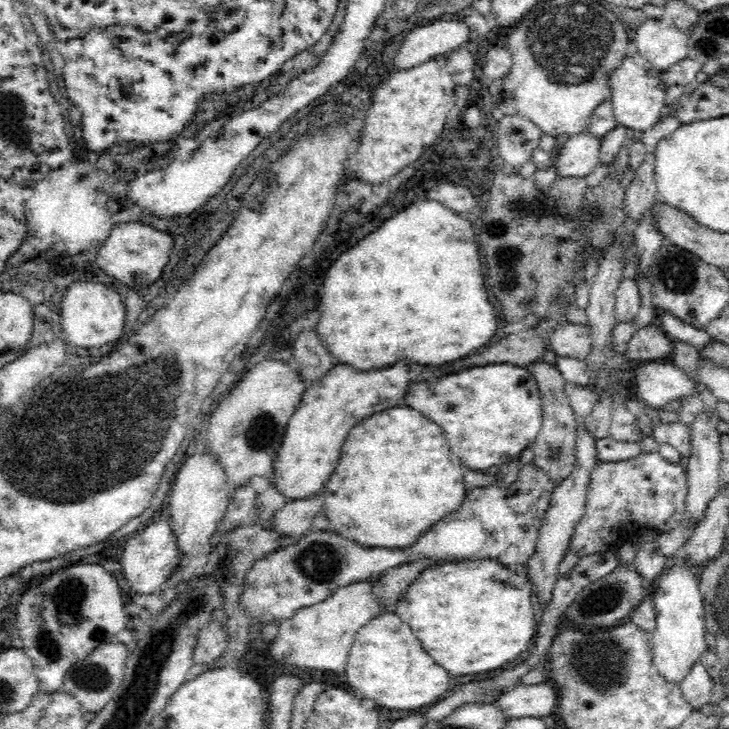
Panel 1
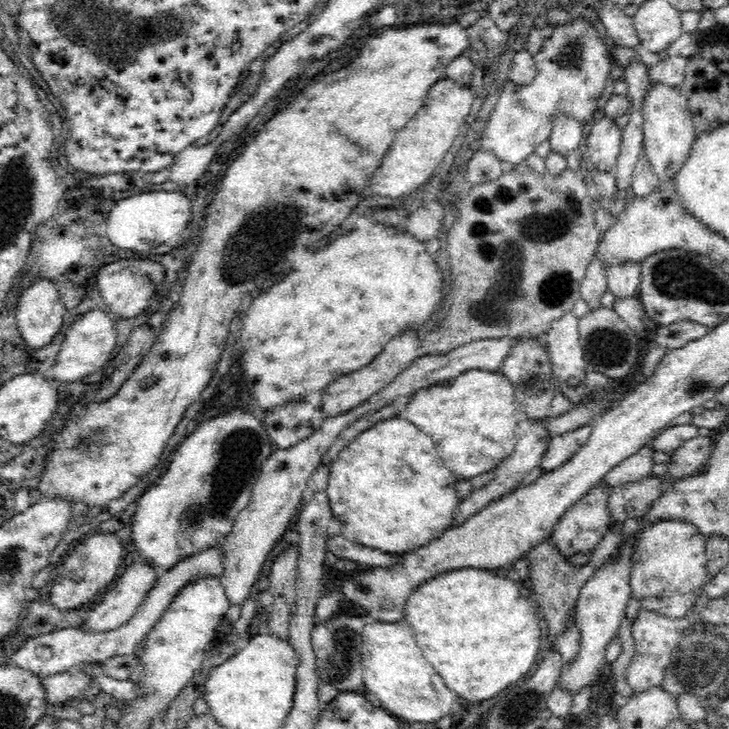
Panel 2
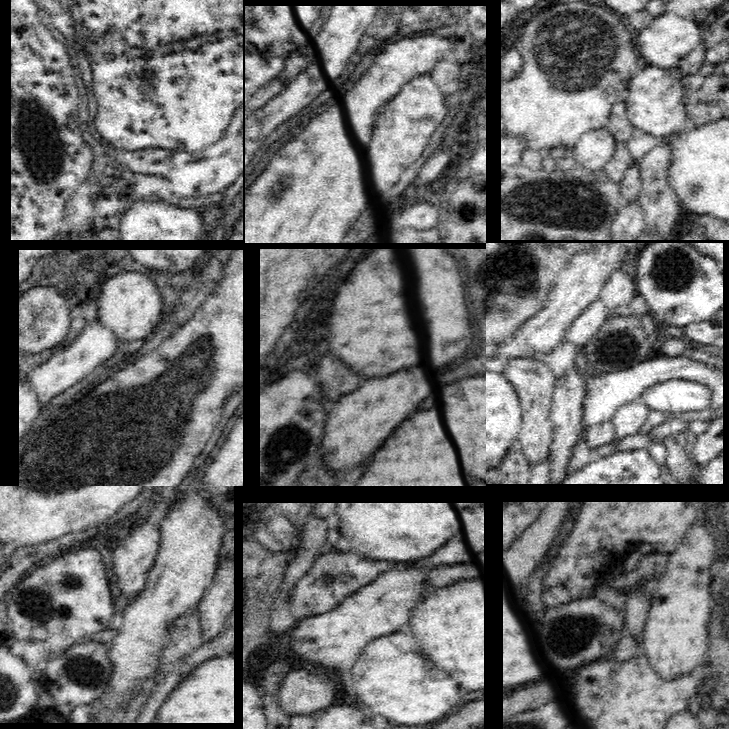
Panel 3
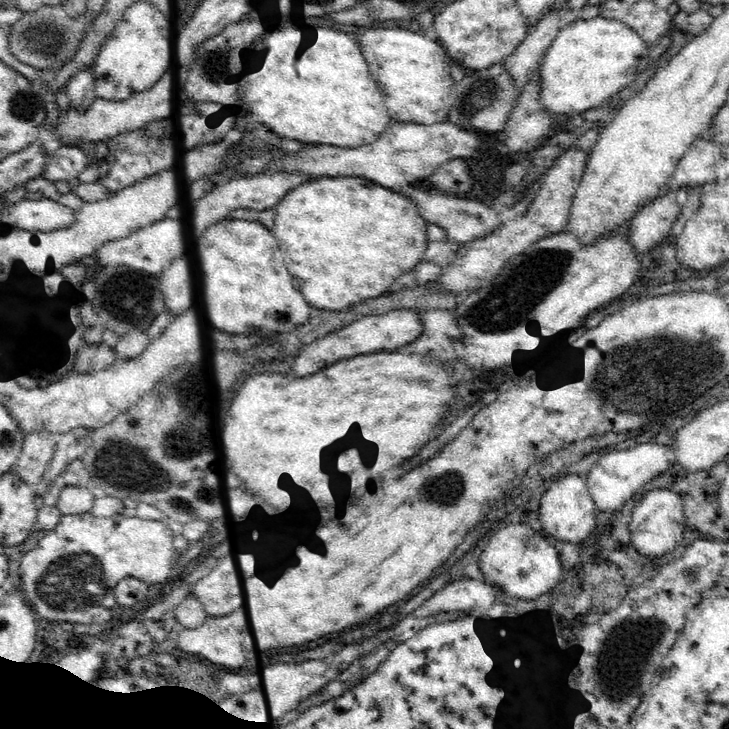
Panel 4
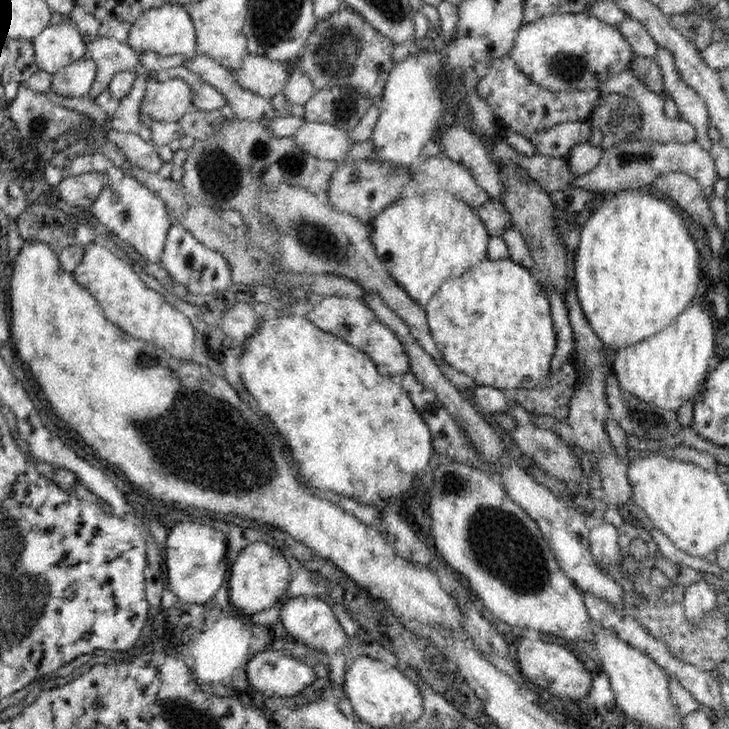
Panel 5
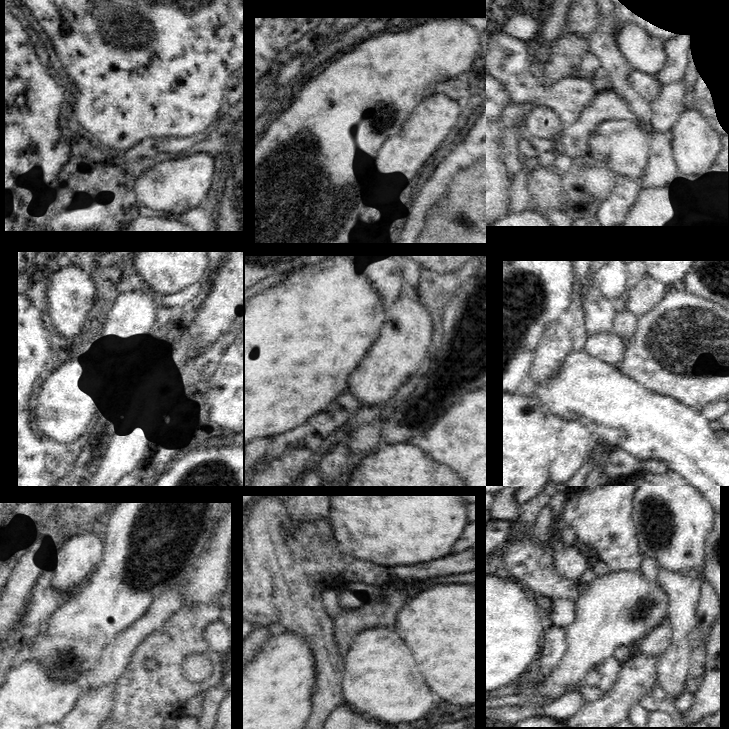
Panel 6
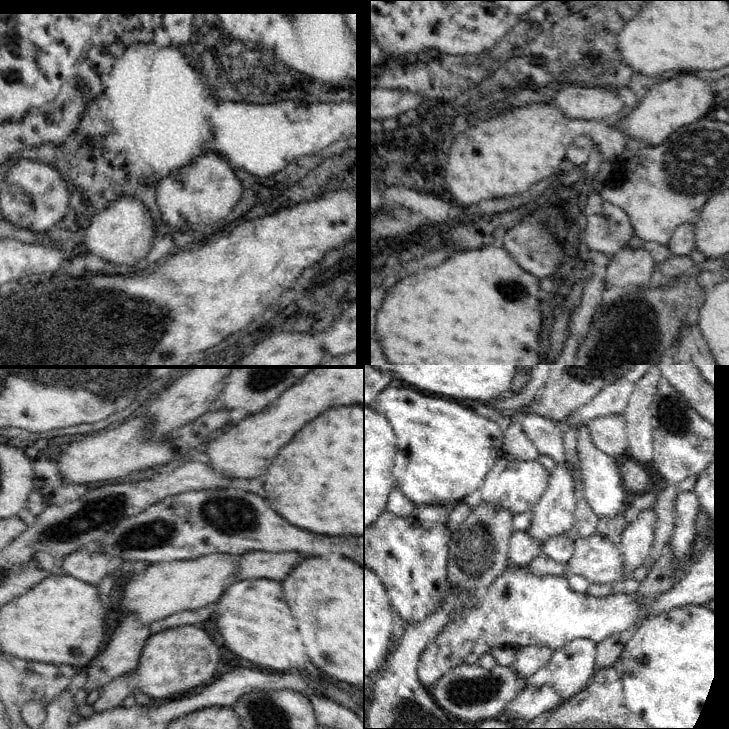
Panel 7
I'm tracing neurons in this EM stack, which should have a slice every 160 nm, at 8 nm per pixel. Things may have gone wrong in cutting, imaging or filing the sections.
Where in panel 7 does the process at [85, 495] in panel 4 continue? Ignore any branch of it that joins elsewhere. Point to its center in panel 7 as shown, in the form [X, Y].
[629, 267]

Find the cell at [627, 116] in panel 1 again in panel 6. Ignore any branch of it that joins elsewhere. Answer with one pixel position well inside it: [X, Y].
[697, 144]

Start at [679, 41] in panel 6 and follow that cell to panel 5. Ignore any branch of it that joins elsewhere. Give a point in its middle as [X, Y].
[111, 56]

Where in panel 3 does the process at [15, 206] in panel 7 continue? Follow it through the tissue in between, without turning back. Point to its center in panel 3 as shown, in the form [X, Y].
[40, 320]

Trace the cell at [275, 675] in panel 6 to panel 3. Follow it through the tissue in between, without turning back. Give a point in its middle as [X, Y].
[217, 708]

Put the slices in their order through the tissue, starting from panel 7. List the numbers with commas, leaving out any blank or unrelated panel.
7, 1, 3, 4, 2, 5, 6

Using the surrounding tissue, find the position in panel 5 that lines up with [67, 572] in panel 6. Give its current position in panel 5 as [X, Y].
[542, 669]

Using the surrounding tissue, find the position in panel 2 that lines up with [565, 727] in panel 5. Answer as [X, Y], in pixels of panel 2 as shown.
[36, 566]

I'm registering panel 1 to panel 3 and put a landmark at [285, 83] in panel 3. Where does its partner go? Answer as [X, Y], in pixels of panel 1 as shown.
[272, 82]

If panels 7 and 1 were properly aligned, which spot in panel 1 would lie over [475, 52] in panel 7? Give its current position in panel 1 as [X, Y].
[334, 34]

